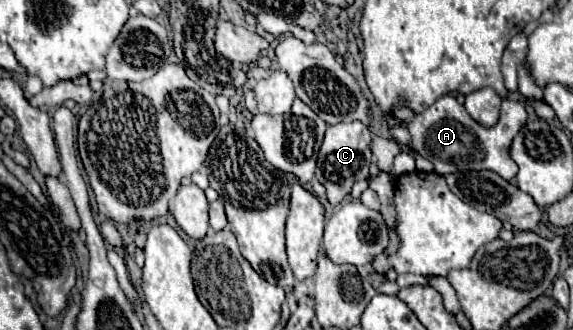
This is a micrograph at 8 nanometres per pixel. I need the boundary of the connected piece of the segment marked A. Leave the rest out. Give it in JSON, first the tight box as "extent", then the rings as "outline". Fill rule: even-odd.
{"extent":[385,95,527,181],"outline":[[[443,95],[439,97],[431,107],[427,107],[423,113],[415,115],[409,121],[395,119],[393,113],[385,113],[385,123],[389,129],[393,127],[405,127],[407,133],[411,135],[411,143],[407,145],[411,151],[417,151],[421,157],[429,159],[435,167],[435,173],[439,175],[449,175],[455,171],[481,171],[489,169],[501,175],[503,179],[511,181],[517,175],[517,165],[509,155],[509,147],[517,131],[525,125],[527,111],[519,101],[503,99],[501,103],[501,119],[495,127],[487,129],[473,121],[465,107],[457,103],[453,95]]]}

